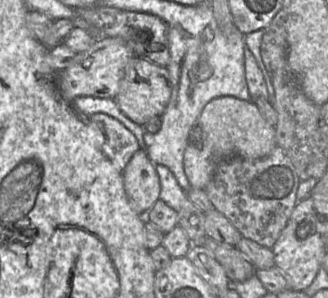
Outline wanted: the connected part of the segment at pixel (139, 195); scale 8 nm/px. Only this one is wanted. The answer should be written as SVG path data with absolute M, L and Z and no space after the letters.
M139 149L122 172L124 188L132 208L145 216L160 199L160 181L156 165L145 149Z

